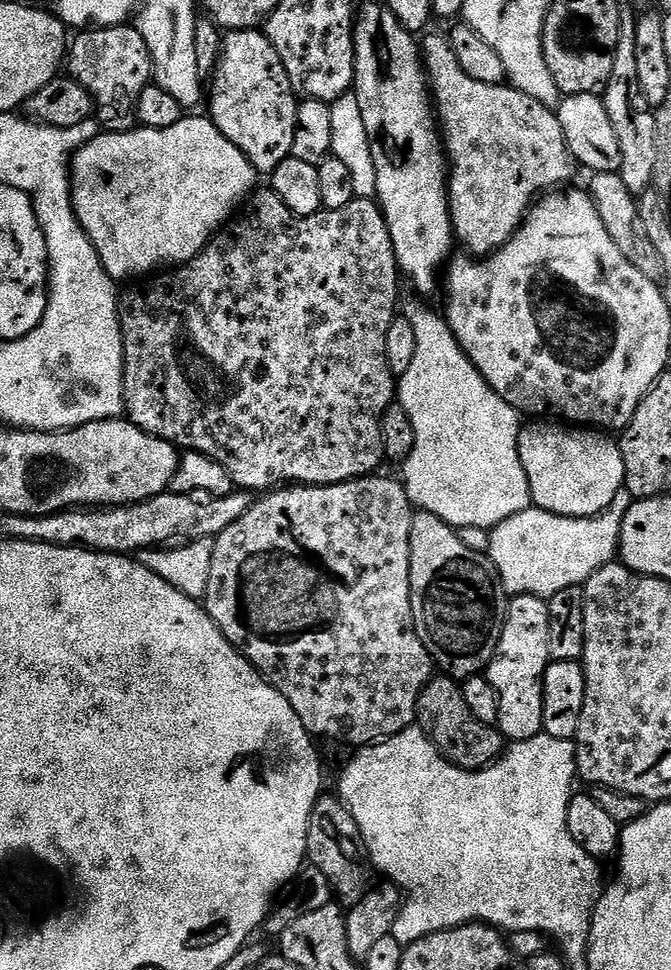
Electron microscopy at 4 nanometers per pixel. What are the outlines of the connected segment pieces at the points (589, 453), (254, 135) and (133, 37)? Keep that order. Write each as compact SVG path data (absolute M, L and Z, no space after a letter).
M528 422L520 429L519 450L522 458L522 466L526 470L526 478L530 482L530 494L532 503L535 507L553 512L559 516L598 516L614 502L616 495L624 488L624 463L620 453L619 443L615 439L611 440L611 435L605 434L600 430L593 430L588 426L561 426L556 422Z
M243 28L224 36L216 73L210 78L206 108L208 104L216 129L246 154L257 173L278 170L284 159L292 155L297 103L286 66L282 66L282 58L278 58L278 50L274 50L267 34L255 28Z
M117 26L115 28L89 27L81 31L76 41L71 41L66 55L66 72L88 92L95 108L94 116L100 122L100 127L106 132L130 132L137 127L136 107L138 94L153 83L152 68L154 69L153 49L146 46L142 34L135 26Z

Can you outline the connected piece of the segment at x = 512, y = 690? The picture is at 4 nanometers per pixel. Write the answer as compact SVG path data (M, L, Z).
M527 594L513 595L506 604L496 657L486 669L490 686L498 694L498 727L505 741L529 740L543 733L544 675L551 660L548 600Z

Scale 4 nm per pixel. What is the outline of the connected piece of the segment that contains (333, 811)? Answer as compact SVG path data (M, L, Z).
M324 794L316 801L310 814L306 860L311 867L326 874L332 887L332 895L341 908L347 910L358 906L358 902L362 902L362 898L369 895L373 887L374 869L368 859L368 847L362 838L358 822L354 822L354 814L350 814L339 795Z

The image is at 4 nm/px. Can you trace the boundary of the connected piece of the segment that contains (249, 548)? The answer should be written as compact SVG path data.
M373 474L362 476L359 480L348 480L344 484L284 486L260 499L253 503L246 514L242 514L242 518L238 518L238 522L234 522L234 526L226 526L226 530L222 530L222 534L212 540L210 578L202 597L203 606L210 618L219 626L226 639L240 649L240 655L246 657L260 671L261 676L279 690L282 698L290 702L290 706L294 706L294 714L302 718L302 726L306 726L312 737L321 741L337 740L340 744L367 746L413 727L416 724L420 691L432 681L434 665L432 656L418 638L412 617L410 528L414 505L403 483L392 476Z

